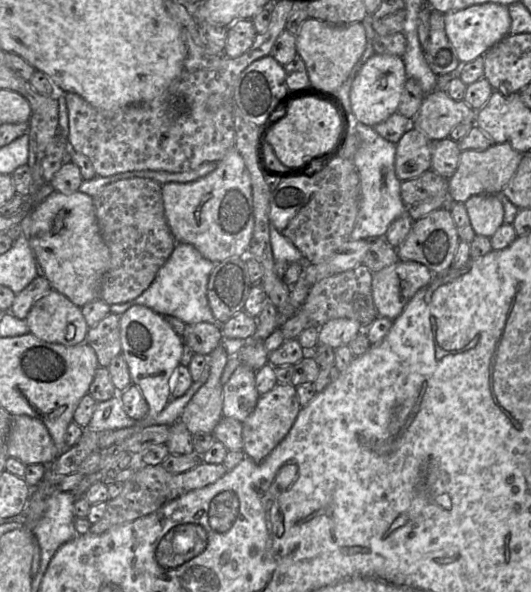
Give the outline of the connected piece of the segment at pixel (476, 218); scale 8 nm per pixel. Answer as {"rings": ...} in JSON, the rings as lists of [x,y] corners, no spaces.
{"rings":[[[477,194],[464,202],[476,235],[491,237],[504,223],[504,208],[495,194]]]}

